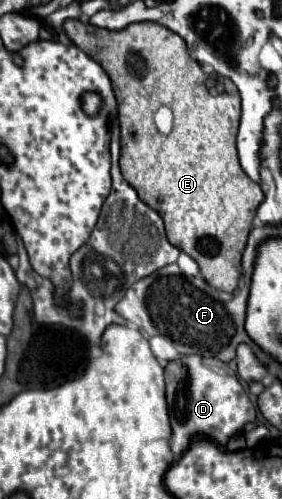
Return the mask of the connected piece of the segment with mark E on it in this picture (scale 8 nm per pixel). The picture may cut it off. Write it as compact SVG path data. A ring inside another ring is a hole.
M67 20L65 22L65 32L67 36L73 40L75 46L79 46L81 50L85 50L93 60L97 60L101 64L101 68L109 74L111 82L113 82L113 90L115 90L115 96L117 96L118 109L117 109L117 121L121 130L120 143L121 143L121 156L120 156L120 168L125 176L125 180L137 190L139 198L149 204L153 210L157 210L165 222L165 230L167 230L167 238L173 246L177 246L179 250L187 252L201 268L201 274L205 276L205 280L219 288L219 290L225 290L225 292L233 292L239 284L239 278L241 278L241 254L243 254L243 248L245 248L245 242L247 242L247 234L253 226L253 218L255 218L255 212L257 212L257 206L261 204L263 200L263 190L259 184L251 182L249 176L241 170L241 164L239 164L239 158L237 158L237 148L235 148L235 136L237 136L237 128L239 128L239 112L241 112L241 98L237 94L237 86L233 86L233 82L229 80L221 80L221 76L217 78L211 78L209 74L205 74L201 70L201 66L189 56L187 52L187 46L183 42L183 38L175 32L171 32L169 28L161 26L161 24L155 24L155 22L135 22L135 24L129 24L127 28L123 30L105 30L105 28L97 28L93 24L83 24L81 20ZM159 106L169 106L173 110L173 116L175 116L175 124L173 124L173 132L169 136L163 136L159 134L159 130L155 128L155 122L153 122L153 114Z

